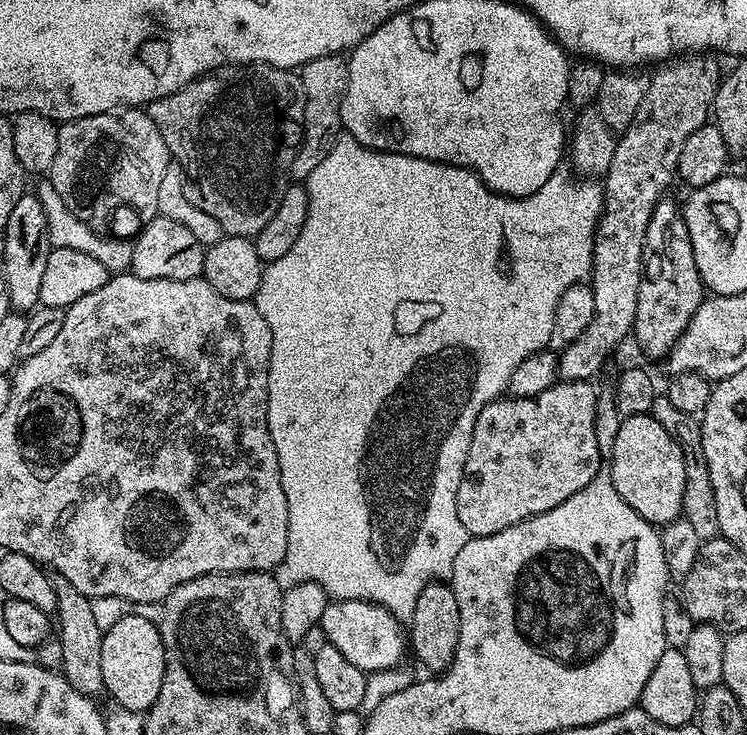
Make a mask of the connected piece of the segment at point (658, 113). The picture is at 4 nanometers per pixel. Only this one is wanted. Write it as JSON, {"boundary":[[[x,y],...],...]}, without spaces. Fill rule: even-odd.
{"boundary":[[[688,54],[688,55],[685,55],[683,57],[683,60],[685,59],[684,64],[669,63],[667,66],[664,66],[664,67],[669,66],[669,68],[664,68],[664,69],[661,70],[661,72],[656,72],[656,73],[653,74],[653,76],[650,76],[650,79],[648,80],[648,88],[647,88],[646,91],[644,91],[644,97],[642,98],[642,102],[638,106],[638,114],[636,115],[636,120],[632,123],[632,125],[630,125],[630,127],[627,128],[626,131],[624,131],[624,133],[622,133],[622,135],[619,137],[619,139],[617,139],[616,149],[614,150],[614,158],[610,162],[610,166],[608,167],[607,173],[603,177],[603,180],[602,180],[602,187],[604,189],[604,210],[600,214],[600,223],[597,224],[597,226],[596,226],[596,234],[595,234],[595,237],[592,241],[592,275],[590,277],[590,287],[592,289],[592,293],[594,294],[594,318],[592,318],[590,320],[590,326],[586,326],[586,330],[582,330],[582,334],[578,334],[578,338],[574,338],[573,340],[567,341],[567,344],[566,344],[565,348],[568,348],[568,349],[566,349],[564,353],[562,351],[559,353],[559,356],[558,356],[558,376],[559,376],[560,380],[587,380],[587,381],[591,381],[593,379],[592,375],[594,375],[595,372],[598,371],[599,368],[602,367],[603,364],[607,362],[608,355],[610,355],[611,352],[614,351],[615,348],[618,347],[619,344],[622,343],[623,340],[627,338],[627,336],[628,336],[628,339],[629,339],[629,337],[631,337],[633,335],[634,329],[636,327],[636,315],[638,314],[638,290],[640,289],[640,276],[641,276],[641,274],[644,273],[644,243],[646,242],[646,230],[650,226],[650,218],[654,214],[654,210],[658,206],[658,202],[662,199],[665,199],[665,196],[666,196],[667,192],[664,192],[664,191],[666,191],[667,188],[671,186],[672,176],[673,176],[673,180],[674,180],[674,177],[677,175],[676,167],[678,166],[678,154],[682,154],[682,146],[686,146],[686,138],[690,138],[690,134],[694,134],[694,130],[698,130],[700,127],[702,127],[702,125],[704,125],[706,123],[709,123],[710,113],[711,113],[711,110],[712,110],[712,99],[714,99],[714,97],[716,97],[716,85],[719,84],[721,79],[722,79],[722,68],[721,68],[721,72],[720,72],[719,66],[716,65],[715,62],[711,60],[711,58],[713,59],[713,57],[711,55],[708,55],[708,54]]]}

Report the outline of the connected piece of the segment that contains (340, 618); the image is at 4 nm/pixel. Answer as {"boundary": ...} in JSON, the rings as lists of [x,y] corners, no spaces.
{"boundary":[[[332,600],[318,625],[324,633],[327,643],[334,645],[349,662],[354,662],[366,674],[381,672],[387,668],[397,667],[406,656],[406,632],[401,621],[380,604],[370,604],[366,600]]]}

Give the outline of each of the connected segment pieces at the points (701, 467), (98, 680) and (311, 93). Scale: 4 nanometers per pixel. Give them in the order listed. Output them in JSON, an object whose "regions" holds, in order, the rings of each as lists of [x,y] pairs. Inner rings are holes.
{"regions":[[[[664,394],[657,395],[650,415],[680,443],[682,458],[686,462],[686,484],[682,490],[683,520],[690,522],[690,527],[698,533],[698,538],[702,542],[717,539],[721,535],[718,522],[718,498],[714,498],[714,482],[710,482],[710,470],[702,446],[701,421],[682,410],[677,410]]],[[[52,572],[51,578],[52,585],[56,591],[54,620],[58,625],[58,639],[62,646],[62,666],[59,671],[68,679],[70,686],[74,686],[74,690],[78,690],[78,694],[95,697],[97,695],[96,688],[98,692],[104,686],[102,682],[102,642],[104,641],[105,633],[94,618],[90,597],[82,594],[82,590],[78,590],[78,586],[74,586],[74,582],[66,582],[66,578],[62,578],[62,574]]],[[[340,54],[314,58],[299,69],[299,74],[304,87],[304,141],[296,151],[290,176],[293,181],[304,182],[342,135],[340,103],[348,85],[348,61]]]]}

